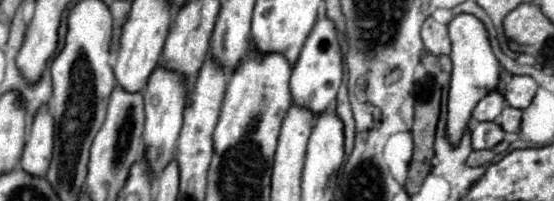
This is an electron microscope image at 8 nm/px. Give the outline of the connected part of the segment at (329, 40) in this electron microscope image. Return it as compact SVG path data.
M323 16L317 20L317 24L315 24L313 32L309 34L309 38L301 50L301 56L293 68L293 74L291 74L293 104L299 108L307 108L315 116L319 116L333 104L337 90L341 86L341 78L343 78L343 62L341 62L341 48L337 42L337 32L335 32L335 26L331 24L331 20L327 20Z

